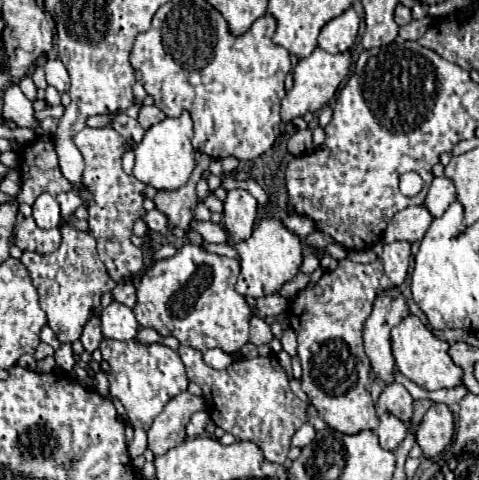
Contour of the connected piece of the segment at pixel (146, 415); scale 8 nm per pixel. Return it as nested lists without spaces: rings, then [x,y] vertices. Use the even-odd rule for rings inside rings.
[[[102,339],[100,351],[102,357],[108,359],[112,367],[112,373],[108,377],[112,397],[116,397],[124,405],[128,421],[132,425],[138,423],[142,429],[148,429],[154,417],[164,409],[164,405],[178,393],[186,391],[188,387],[188,379],[178,353],[160,343],[140,345],[134,339],[132,341]]]

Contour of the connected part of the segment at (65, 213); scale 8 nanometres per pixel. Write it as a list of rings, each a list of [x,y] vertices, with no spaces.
[[[72,191],[58,193],[58,195],[56,195],[56,199],[58,199],[60,207],[62,207],[62,219],[64,219],[64,221],[66,221],[66,219],[70,219],[70,217],[74,215],[74,211],[82,205],[82,199],[80,199],[76,193],[72,193]]]

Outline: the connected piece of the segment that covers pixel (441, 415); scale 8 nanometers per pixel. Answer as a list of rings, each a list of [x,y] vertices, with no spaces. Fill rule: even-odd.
[[[434,403],[416,431],[416,443],[420,445],[422,455],[430,459],[436,457],[440,451],[444,451],[444,447],[452,441],[452,435],[454,435],[454,419],[450,409],[444,403]]]

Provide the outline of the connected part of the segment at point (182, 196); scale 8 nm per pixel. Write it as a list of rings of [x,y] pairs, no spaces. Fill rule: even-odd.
[[[196,153],[196,167],[194,167],[188,183],[184,187],[180,187],[178,191],[160,191],[154,197],[156,209],[168,217],[170,227],[180,227],[180,229],[190,227],[194,209],[198,205],[196,183],[200,181],[200,177],[208,169],[208,165],[210,165],[210,157],[204,153]]]

